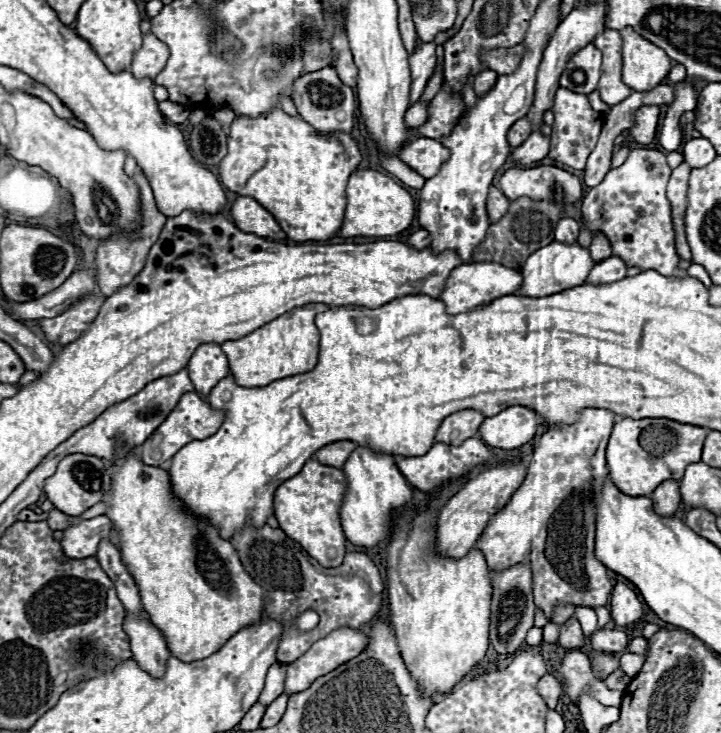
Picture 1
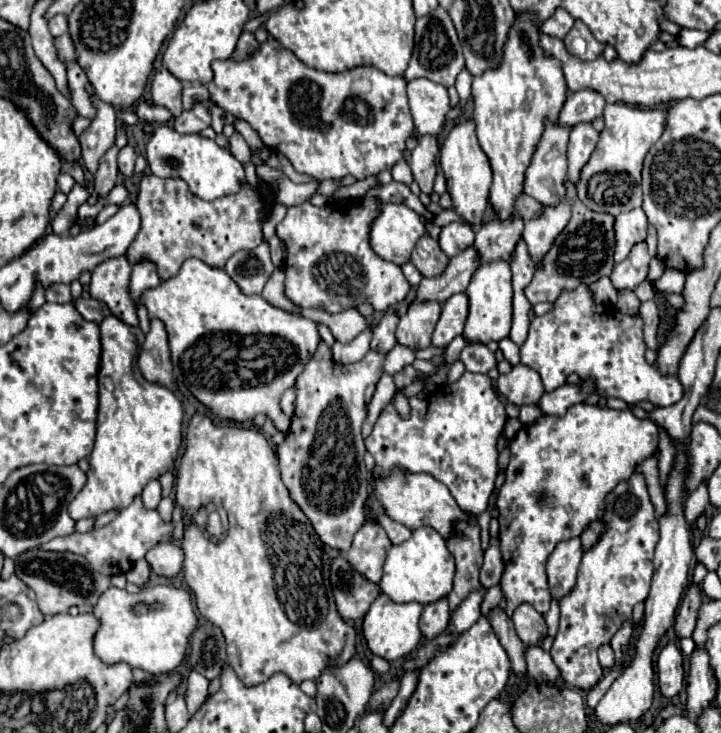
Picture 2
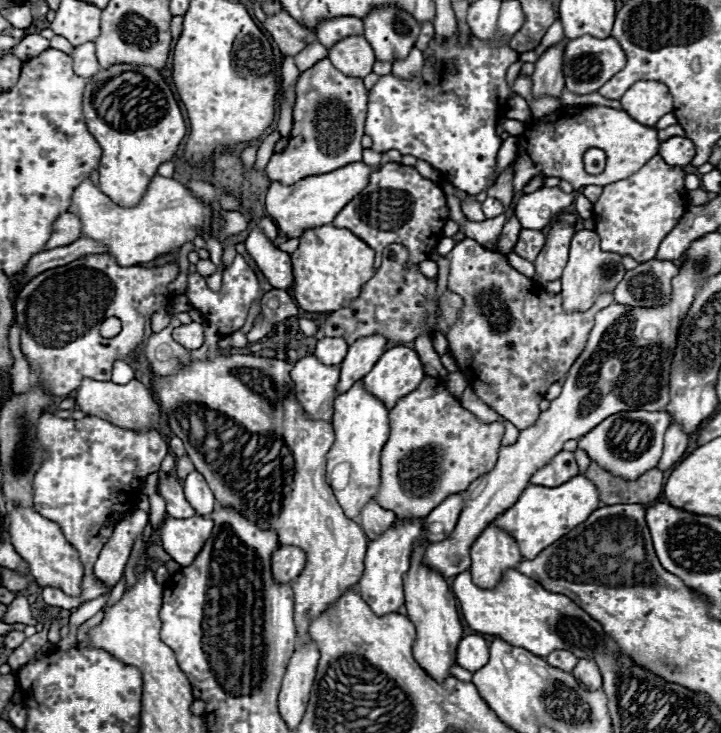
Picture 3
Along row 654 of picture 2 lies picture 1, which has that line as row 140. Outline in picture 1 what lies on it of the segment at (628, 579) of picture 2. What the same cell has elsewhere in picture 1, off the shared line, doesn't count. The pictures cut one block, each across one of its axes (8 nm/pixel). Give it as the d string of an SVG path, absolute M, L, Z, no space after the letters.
M564 88L556 90L552 112L554 112L554 124L552 124L552 142L548 156L574 170L584 170L586 160L598 142L598 134L604 124L604 114L592 110L586 94L576 94Z

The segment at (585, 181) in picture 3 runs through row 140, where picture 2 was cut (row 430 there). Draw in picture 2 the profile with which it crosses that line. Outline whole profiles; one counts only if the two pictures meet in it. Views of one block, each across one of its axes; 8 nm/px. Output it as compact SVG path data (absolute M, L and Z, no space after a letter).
M576 404L568 408L564 416L542 416L534 424L522 426L510 442L510 462L506 468L506 480L500 486L498 510L500 510L500 546L504 558L504 574L500 580L502 592L508 596L508 614L526 602L540 614L550 608L550 590L546 582L546 560L554 546L562 540L580 536L584 528L602 518L606 494L622 480L628 480L636 466L650 458L658 448L658 426L650 420L640 420L632 410L600 408L596 404Z

